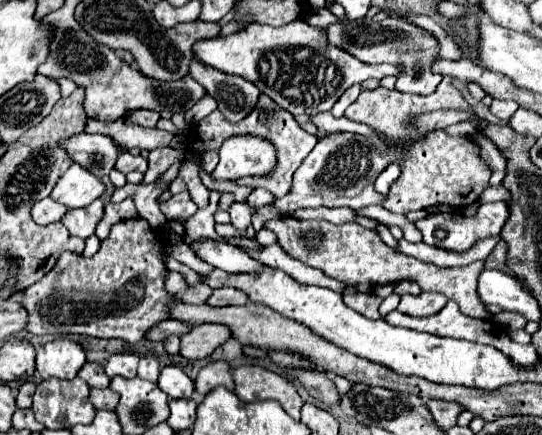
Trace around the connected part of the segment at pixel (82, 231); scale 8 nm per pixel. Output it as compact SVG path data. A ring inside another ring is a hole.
M99 199L87 207L69 209L63 217L63 225L69 229L71 235L87 239L95 233L95 227L101 221L101 217L103 217L103 201Z

